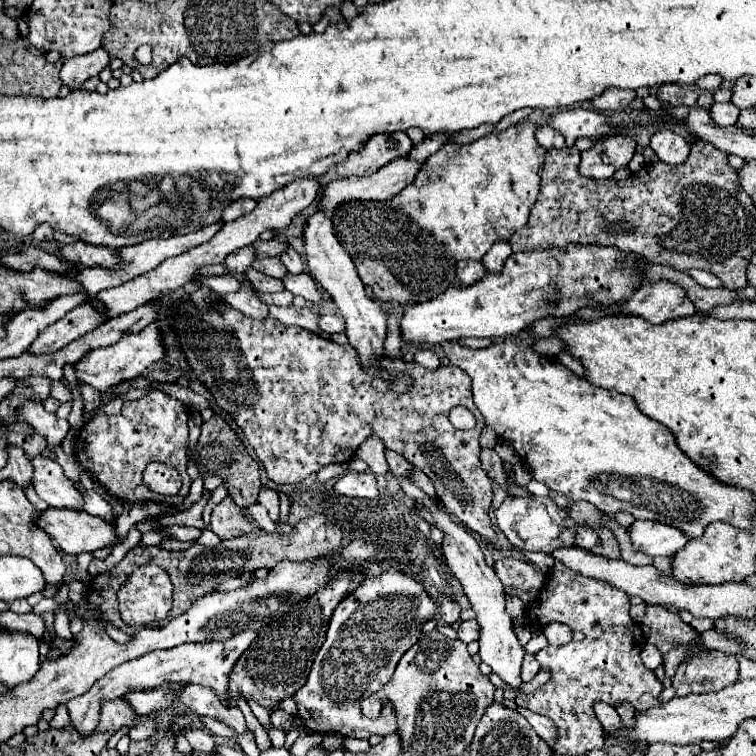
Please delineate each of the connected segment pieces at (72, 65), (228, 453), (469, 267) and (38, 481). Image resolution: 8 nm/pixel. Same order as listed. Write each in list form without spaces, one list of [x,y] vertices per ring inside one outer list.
[[[104,47],[96,49],[94,53],[66,59],[64,67],[60,71],[60,79],[70,89],[80,89],[80,85],[86,79],[96,77],[104,67],[108,67],[108,63],[110,63],[110,53]]]
[[[214,415],[210,421],[202,425],[202,435],[194,449],[194,461],[202,477],[216,473],[222,479],[228,479],[228,493],[238,505],[248,507],[250,503],[256,503],[256,497],[260,491],[260,463],[248,455],[236,431],[220,415]]]
[[[458,263],[456,265],[456,275],[460,279],[460,285],[464,285],[464,287],[468,287],[468,285],[476,283],[478,279],[482,279],[484,273],[486,271],[484,271],[482,263]]]
[[[38,457],[32,459],[34,465],[34,479],[32,485],[36,493],[50,505],[50,507],[66,507],[66,509],[82,509],[84,497],[82,491],[64,475],[64,469],[58,467],[54,459]]]

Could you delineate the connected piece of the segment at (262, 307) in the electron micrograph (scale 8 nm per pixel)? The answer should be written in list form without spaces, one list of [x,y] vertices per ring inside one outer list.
[[[248,281],[242,283],[242,289],[238,293],[222,295],[222,301],[228,303],[230,307],[238,309],[240,313],[244,313],[250,319],[262,320],[268,316],[268,306],[258,301],[258,297]]]

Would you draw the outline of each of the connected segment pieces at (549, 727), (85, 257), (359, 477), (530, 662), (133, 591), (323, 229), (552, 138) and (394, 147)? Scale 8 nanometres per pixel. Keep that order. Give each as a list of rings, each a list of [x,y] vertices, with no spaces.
[[[518,707],[518,713],[524,715],[524,717],[532,723],[534,731],[536,731],[538,735],[542,735],[542,739],[544,739],[550,747],[554,747],[554,741],[558,739],[558,733],[556,733],[556,723],[550,721],[550,717],[536,715],[536,713],[532,713],[532,711],[524,709],[524,707]]]
[[[74,241],[70,245],[66,243],[58,243],[58,257],[72,261],[72,263],[80,263],[84,267],[114,267],[114,263],[120,263],[120,255],[116,249],[112,247],[102,247],[102,245],[90,245],[90,243],[82,243],[82,241]]]
[[[348,471],[344,477],[340,477],[340,479],[336,481],[336,485],[334,485],[334,495],[374,499],[374,497],[378,497],[376,477],[374,477],[370,471],[364,471],[364,473]]]
[[[524,655],[524,663],[522,663],[522,681],[528,683],[538,671],[540,671],[540,665],[538,665],[538,661],[534,659],[534,655]]]
[[[158,565],[138,567],[118,591],[120,615],[128,625],[150,625],[172,609],[172,583]]]
[[[314,211],[306,225],[304,225],[304,247],[306,247],[306,259],[308,259],[308,269],[310,275],[332,295],[334,303],[344,315],[346,321],[346,335],[350,345],[358,351],[362,365],[366,367],[368,373],[376,373],[378,367],[374,363],[374,357],[384,355],[384,339],[386,339],[386,313],[378,307],[378,301],[370,299],[364,291],[364,283],[356,273],[356,267],[346,255],[344,247],[336,239],[332,231],[332,221],[328,215]]]
[[[544,125],[544,127],[540,127],[538,131],[536,131],[536,139],[538,139],[538,143],[548,151],[548,149],[560,149],[560,147],[564,147],[566,143],[564,143],[564,139],[562,139],[562,133],[558,133],[558,131],[554,131],[552,127],[548,127],[548,125]]]
[[[398,131],[394,135],[372,135],[358,151],[352,151],[344,163],[336,165],[340,177],[350,175],[372,175],[390,161],[404,157],[412,147],[412,141],[406,133]]]

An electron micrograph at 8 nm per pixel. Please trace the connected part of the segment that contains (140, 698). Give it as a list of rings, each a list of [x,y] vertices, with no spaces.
[[[166,685],[166,687],[158,687],[158,689],[150,689],[150,691],[130,691],[122,699],[126,699],[126,703],[138,715],[144,715],[144,713],[160,711],[160,709],[166,709],[168,705],[172,705],[174,689],[172,689],[172,685]]]

